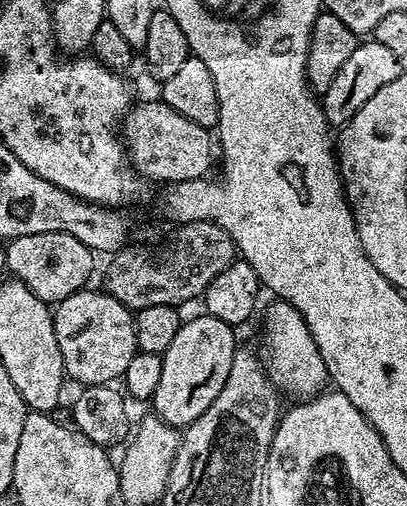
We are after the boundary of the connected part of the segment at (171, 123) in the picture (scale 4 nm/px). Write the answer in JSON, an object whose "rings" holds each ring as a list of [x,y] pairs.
{"rings":[[[160,98],[146,100],[143,104],[135,103],[124,117],[125,124],[124,144],[129,159],[147,181],[163,180],[166,186],[173,186],[189,180],[201,180],[209,173],[206,171],[210,163],[213,160],[215,163],[216,144],[211,129],[192,122],[192,118],[184,118],[184,114],[176,114],[176,110]]]}

